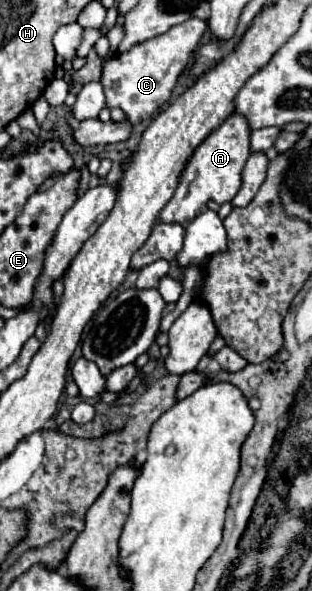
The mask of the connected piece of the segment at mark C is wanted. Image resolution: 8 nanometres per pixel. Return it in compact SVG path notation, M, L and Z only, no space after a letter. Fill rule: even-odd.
M187 19L181 25L171 27L167 33L153 37L145 43L135 45L127 53L119 53L103 63L101 83L107 97L107 109L119 107L131 125L149 119L163 103L169 101L171 91L179 75L187 69L193 51L199 47L201 35L207 29L207 23L201 19Z

